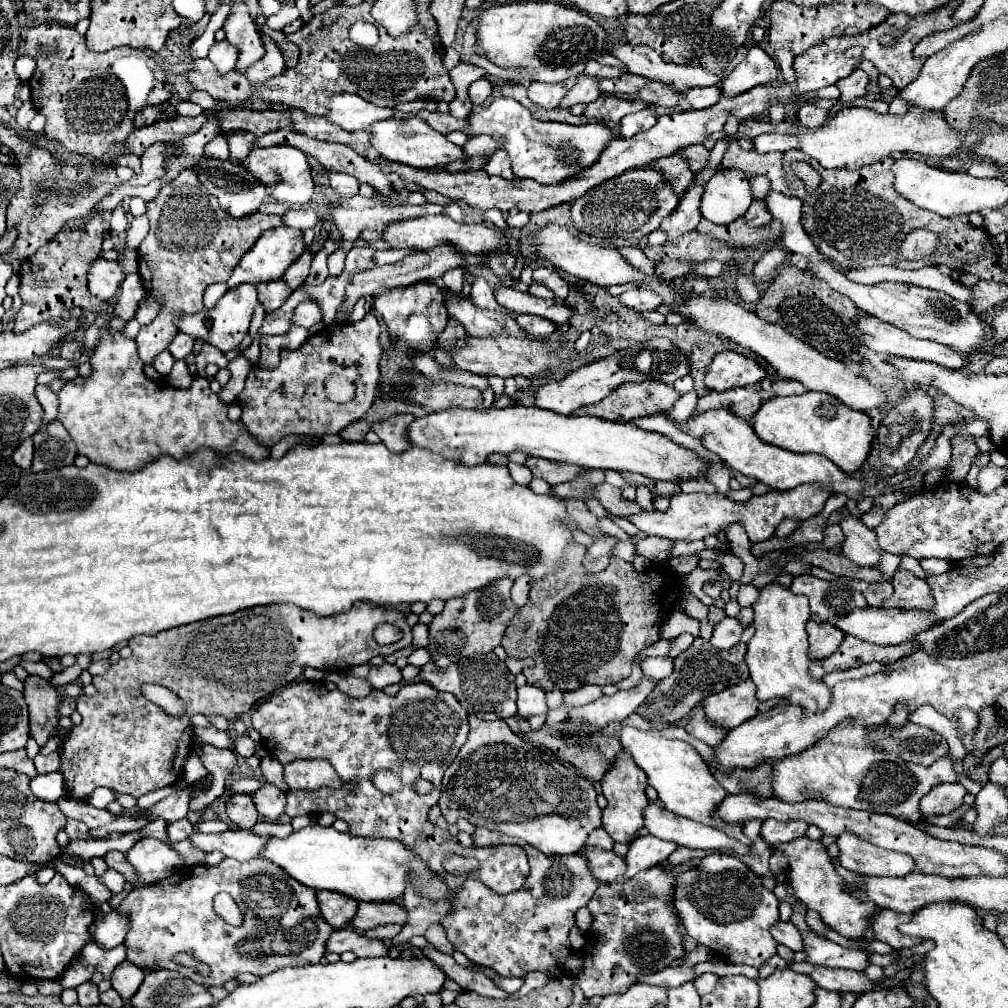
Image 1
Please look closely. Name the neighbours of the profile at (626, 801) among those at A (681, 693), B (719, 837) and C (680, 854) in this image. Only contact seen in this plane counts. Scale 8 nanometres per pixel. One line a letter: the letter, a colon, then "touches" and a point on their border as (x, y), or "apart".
A: apart
B: touches (643, 814)
C: apart

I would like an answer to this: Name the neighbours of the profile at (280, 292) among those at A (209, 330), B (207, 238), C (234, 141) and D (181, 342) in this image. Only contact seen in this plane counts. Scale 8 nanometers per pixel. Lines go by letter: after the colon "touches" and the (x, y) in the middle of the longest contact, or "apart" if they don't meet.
A: touches (257, 294)
B: apart
C: apart
D: apart

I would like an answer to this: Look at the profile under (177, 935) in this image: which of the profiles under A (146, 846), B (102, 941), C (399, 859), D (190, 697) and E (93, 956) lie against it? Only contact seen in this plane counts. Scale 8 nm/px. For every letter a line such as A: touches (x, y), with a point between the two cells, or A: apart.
A: touches (162, 878)
B: touches (127, 924)
C: touches (286, 873)
D: apart
E: touches (124, 951)

